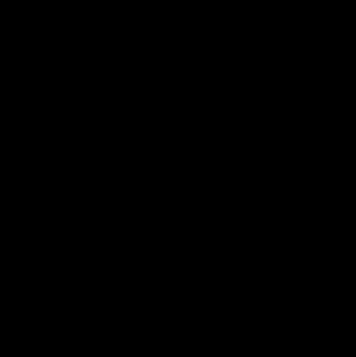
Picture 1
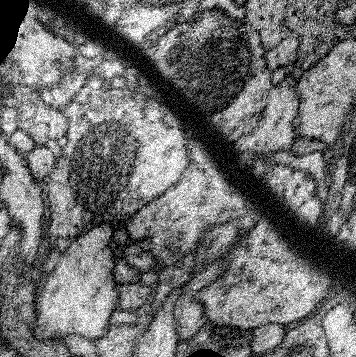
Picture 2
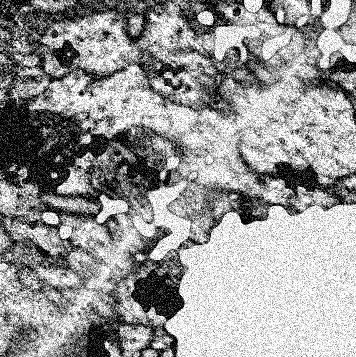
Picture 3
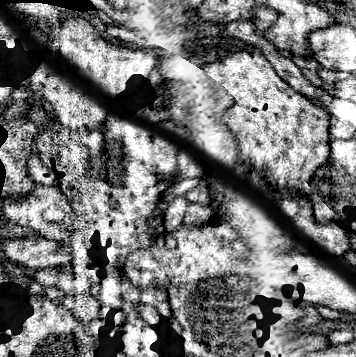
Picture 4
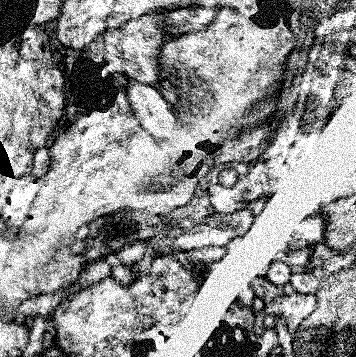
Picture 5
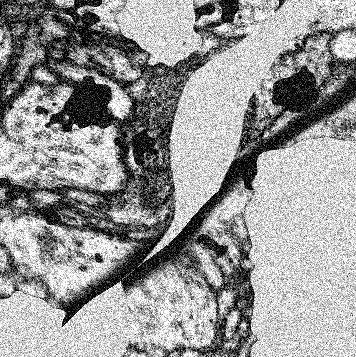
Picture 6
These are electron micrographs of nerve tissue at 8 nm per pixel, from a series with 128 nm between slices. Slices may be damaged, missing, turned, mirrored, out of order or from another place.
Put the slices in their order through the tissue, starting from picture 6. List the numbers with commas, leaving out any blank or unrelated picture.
6, 5, 3, 2, 4

